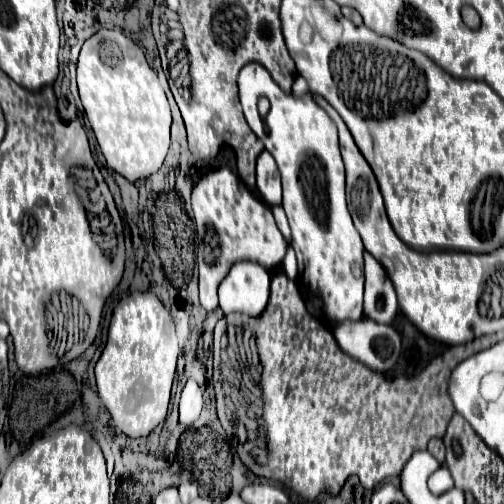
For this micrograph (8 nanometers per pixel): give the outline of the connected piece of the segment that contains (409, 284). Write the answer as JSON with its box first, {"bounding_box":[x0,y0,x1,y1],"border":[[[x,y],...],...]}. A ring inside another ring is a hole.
{"bounding_box":[311,94,495,344],"border":[[[311,94],[313,100],[329,114],[329,118],[337,124],[339,128],[339,144],[341,144],[341,154],[343,154],[343,162],[345,162],[345,170],[347,170],[347,202],[349,202],[349,212],[355,220],[355,226],[363,238],[365,250],[369,254],[373,254],[381,266],[385,268],[387,276],[391,278],[395,292],[397,292],[397,300],[399,300],[399,308],[401,312],[429,338],[437,340],[437,342],[445,342],[445,344],[465,344],[473,338],[477,338],[477,334],[489,334],[491,330],[487,328],[489,318],[483,318],[479,312],[479,300],[481,294],[485,290],[485,282],[487,276],[493,268],[493,258],[495,252],[491,254],[469,254],[469,252],[417,252],[413,248],[409,248],[393,230],[387,212],[385,212],[385,204],[383,204],[383,196],[377,184],[377,178],[369,166],[369,162],[365,160],[365,156],[361,154],[361,150],[357,148],[349,128],[345,126],[345,122],[341,120],[341,116],[337,114],[337,110],[333,106],[329,106],[325,100],[321,100],[321,96]],[[349,184],[361,184],[361,188],[355,188],[353,192],[349,192]]]}

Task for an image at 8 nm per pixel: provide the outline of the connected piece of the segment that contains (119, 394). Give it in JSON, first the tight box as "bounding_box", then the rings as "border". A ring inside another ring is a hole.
{"bounding_box":[95,292,179,438],"border":[[[133,292],[115,306],[107,344],[95,364],[95,378],[97,394],[119,432],[143,438],[165,420],[179,354],[173,318],[153,292]]]}

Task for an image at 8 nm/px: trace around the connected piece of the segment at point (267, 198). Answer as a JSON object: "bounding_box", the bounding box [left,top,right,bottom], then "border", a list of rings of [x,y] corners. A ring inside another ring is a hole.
{"bounding_box":[257,150,281,206],"border":[[[265,150],[257,160],[257,190],[267,206],[281,204],[281,174],[277,172],[277,162]]]}

